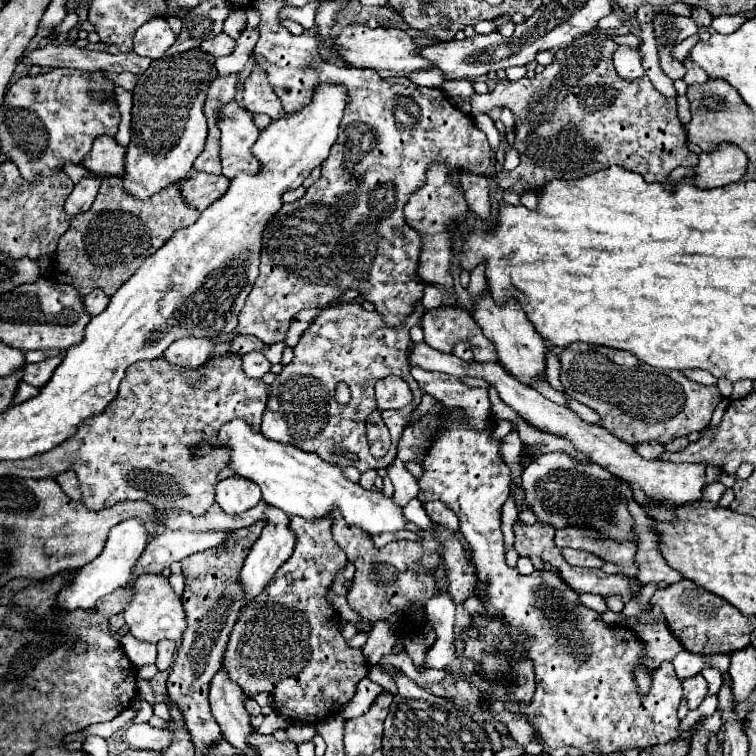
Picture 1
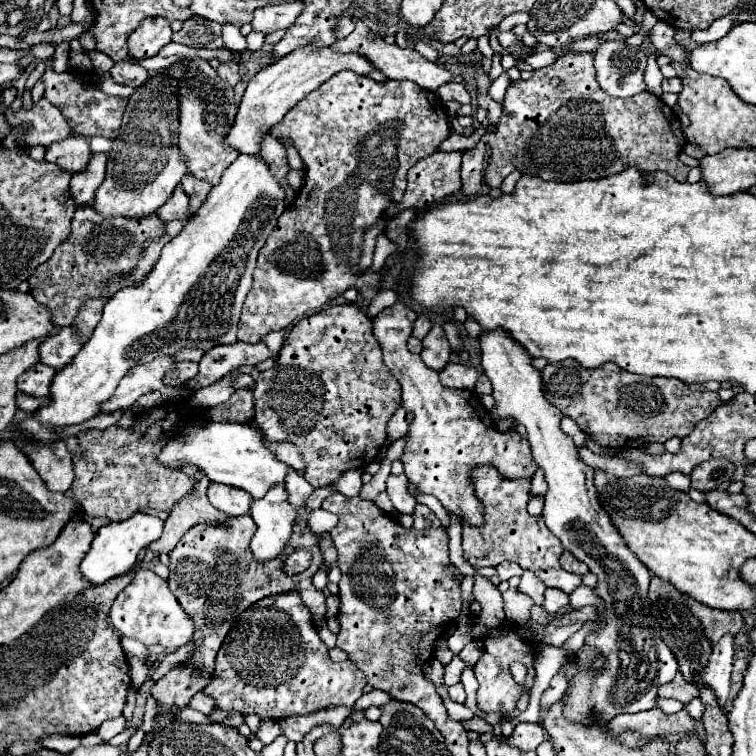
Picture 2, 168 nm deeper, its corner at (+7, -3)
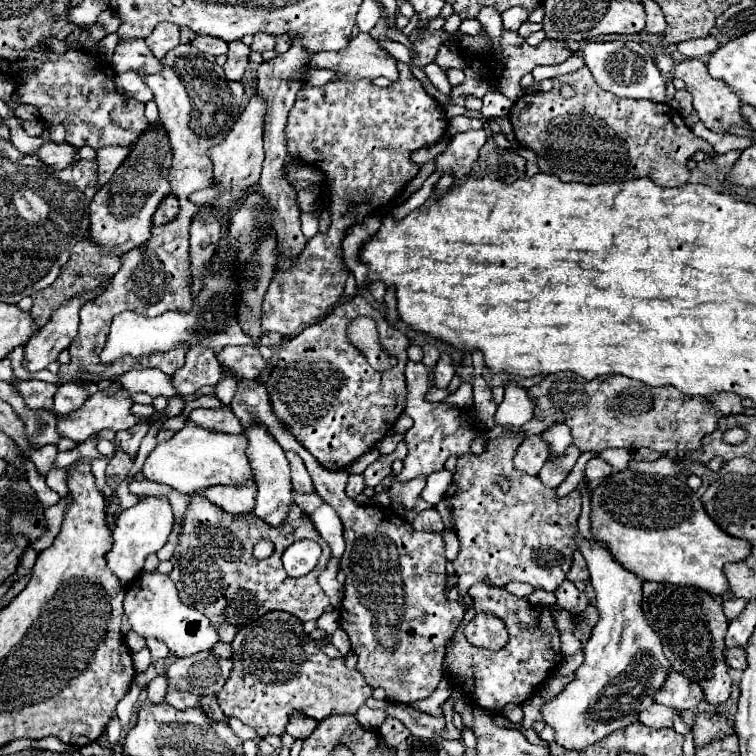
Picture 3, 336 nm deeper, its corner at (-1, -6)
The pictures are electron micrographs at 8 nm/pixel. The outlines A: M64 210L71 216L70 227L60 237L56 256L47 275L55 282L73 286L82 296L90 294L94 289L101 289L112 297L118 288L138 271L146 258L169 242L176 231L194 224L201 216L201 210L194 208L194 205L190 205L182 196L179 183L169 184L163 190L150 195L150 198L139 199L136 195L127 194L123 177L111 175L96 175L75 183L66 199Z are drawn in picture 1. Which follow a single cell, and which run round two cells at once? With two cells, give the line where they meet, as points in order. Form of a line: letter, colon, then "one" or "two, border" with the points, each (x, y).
A: two, border (102, 176), (92, 204), (86, 211), (71, 219)

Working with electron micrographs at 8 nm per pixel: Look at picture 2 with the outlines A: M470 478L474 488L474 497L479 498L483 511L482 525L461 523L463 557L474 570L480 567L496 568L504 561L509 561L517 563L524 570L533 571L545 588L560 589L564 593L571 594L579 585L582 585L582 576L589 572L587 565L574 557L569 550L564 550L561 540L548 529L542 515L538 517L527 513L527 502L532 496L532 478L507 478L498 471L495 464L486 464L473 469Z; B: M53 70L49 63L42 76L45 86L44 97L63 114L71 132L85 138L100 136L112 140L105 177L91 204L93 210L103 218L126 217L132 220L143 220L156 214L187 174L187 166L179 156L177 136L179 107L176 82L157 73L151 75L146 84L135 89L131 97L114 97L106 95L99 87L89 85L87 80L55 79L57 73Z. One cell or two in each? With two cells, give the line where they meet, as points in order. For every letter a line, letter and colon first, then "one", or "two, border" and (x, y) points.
A: two, border (563, 549), (559, 557), (559, 563), (566, 570), (581, 576)
B: two, border (128, 98), (118, 134), (112, 140)

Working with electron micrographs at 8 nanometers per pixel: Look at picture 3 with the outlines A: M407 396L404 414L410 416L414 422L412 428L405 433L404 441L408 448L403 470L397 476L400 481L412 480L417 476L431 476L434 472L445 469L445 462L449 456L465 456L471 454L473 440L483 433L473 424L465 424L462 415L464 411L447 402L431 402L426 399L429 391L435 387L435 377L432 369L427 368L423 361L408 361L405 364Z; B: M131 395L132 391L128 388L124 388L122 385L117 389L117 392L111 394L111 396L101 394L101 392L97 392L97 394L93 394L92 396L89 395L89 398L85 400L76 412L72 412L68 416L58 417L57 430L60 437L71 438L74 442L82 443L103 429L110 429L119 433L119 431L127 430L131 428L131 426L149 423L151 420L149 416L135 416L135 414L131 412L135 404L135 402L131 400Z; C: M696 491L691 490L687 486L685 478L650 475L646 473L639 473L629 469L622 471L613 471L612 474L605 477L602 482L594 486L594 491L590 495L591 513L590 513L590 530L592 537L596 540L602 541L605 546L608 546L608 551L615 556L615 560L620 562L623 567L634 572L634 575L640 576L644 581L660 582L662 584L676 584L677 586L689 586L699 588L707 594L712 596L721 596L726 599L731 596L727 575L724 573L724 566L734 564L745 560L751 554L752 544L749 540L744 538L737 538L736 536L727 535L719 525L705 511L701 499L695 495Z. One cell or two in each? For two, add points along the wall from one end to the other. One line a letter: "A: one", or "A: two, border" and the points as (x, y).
A: one
B: one
C: one

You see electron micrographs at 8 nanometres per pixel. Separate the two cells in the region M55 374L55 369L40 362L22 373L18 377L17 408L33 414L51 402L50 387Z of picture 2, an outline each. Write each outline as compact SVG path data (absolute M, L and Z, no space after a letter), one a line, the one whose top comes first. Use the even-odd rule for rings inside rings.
M39 362L18 377L18 392L30 397L46 397L55 374L55 369Z
M18 392L16 396L16 405L18 409L21 409L27 414L33 414L36 410L44 408L44 405L47 405L48 402L51 402L51 396L48 394L46 397L30 397L25 396L23 393Z

